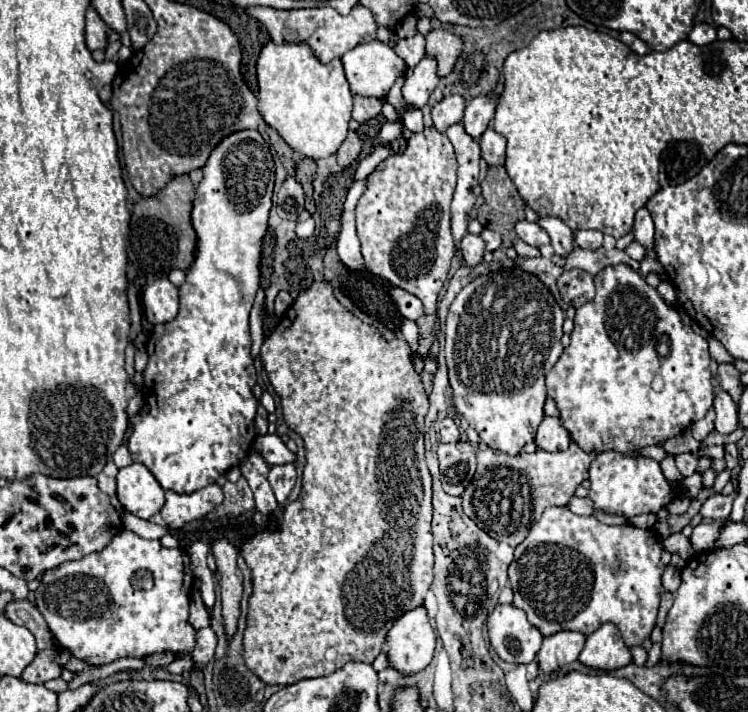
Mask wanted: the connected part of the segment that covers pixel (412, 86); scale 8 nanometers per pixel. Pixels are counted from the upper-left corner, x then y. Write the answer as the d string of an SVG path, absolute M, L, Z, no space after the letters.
M423 58L413 74L407 76L405 80L405 86L403 86L403 100L405 104L413 106L413 108L423 108L429 100L429 96L433 94L437 82L439 82L439 76L435 72L435 60L433 58Z

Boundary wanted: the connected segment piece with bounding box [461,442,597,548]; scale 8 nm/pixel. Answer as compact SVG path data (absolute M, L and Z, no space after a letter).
M571 442L565 452L543 452L509 456L505 452L481 446L477 452L477 472L473 482L463 492L463 512L491 538L519 546L529 528L541 518L547 506L565 506L575 494L575 488L589 476L595 452L585 452L579 444Z

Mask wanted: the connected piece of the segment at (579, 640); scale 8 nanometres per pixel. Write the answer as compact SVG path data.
M563 630L563 632L547 636L537 654L539 668L545 674L549 674L549 672L555 672L555 670L575 662L585 646L585 640L587 640L585 634L571 632L571 630Z

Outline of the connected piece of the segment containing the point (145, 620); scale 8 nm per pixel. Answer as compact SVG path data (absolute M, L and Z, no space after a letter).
M123 530L119 532L111 544L107 548L103 548L101 552L93 552L89 556L85 556L83 560L75 560L75 562L65 562L53 570L47 570L41 578L41 584L37 590L35 590L35 596L37 596L37 610L43 614L43 618L47 620L49 624L49 630L53 632L53 636L59 640L59 644L63 644L63 648L67 648L75 658L79 660L87 660L89 664L93 666L99 666L99 664L109 664L117 658L143 658L143 656L149 656L149 654L155 654L155 652L163 652L163 650L171 650L175 654L179 652L187 652L187 650L193 650L195 646L195 628L189 624L189 592L191 592L191 586L193 586L193 570L191 570L191 564L189 564L189 556L175 548L163 548L159 540L145 540L141 536L137 536L135 532L131 530Z

